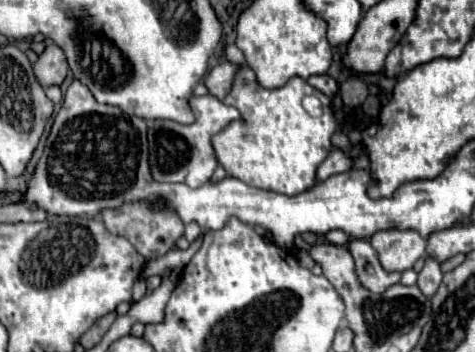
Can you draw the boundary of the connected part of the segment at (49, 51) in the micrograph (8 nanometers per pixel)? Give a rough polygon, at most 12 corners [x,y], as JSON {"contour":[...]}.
{"contour":[[49,43],[33,65],[43,87],[61,85],[67,59]]}

